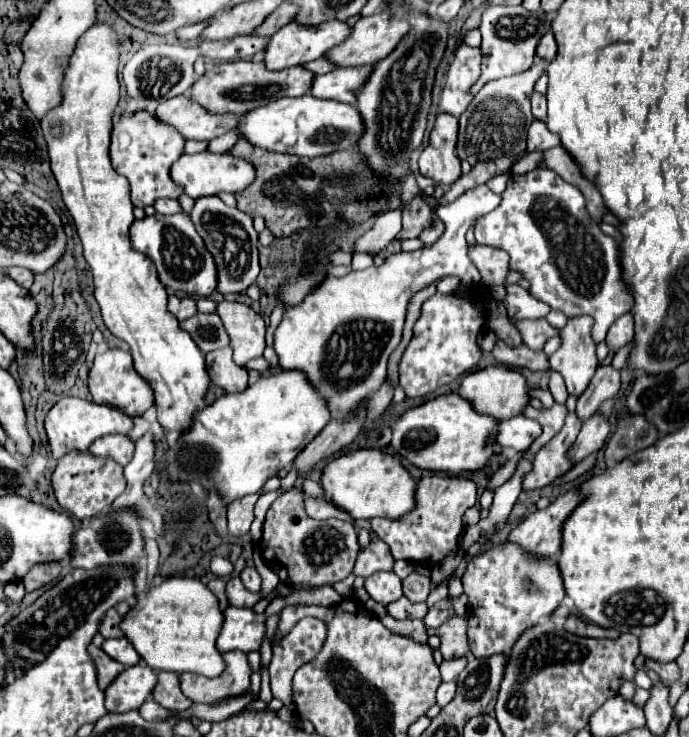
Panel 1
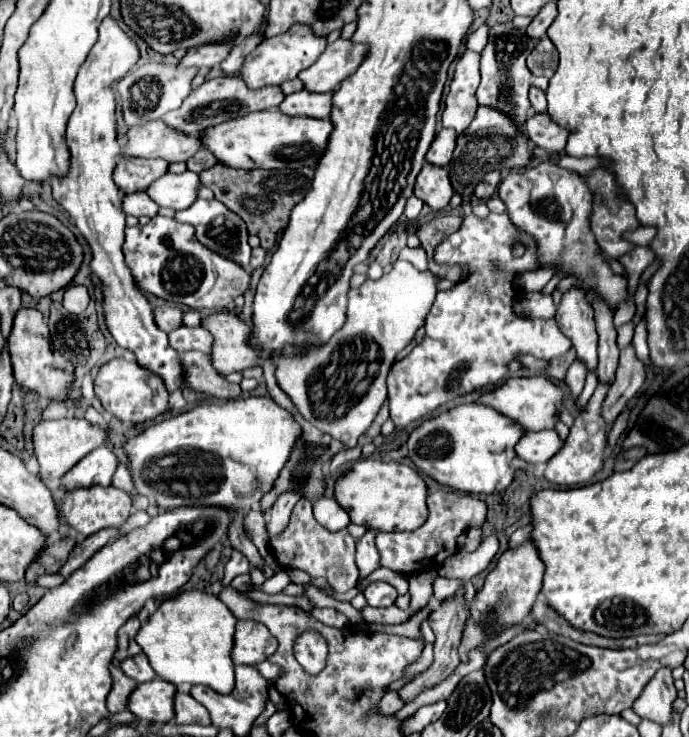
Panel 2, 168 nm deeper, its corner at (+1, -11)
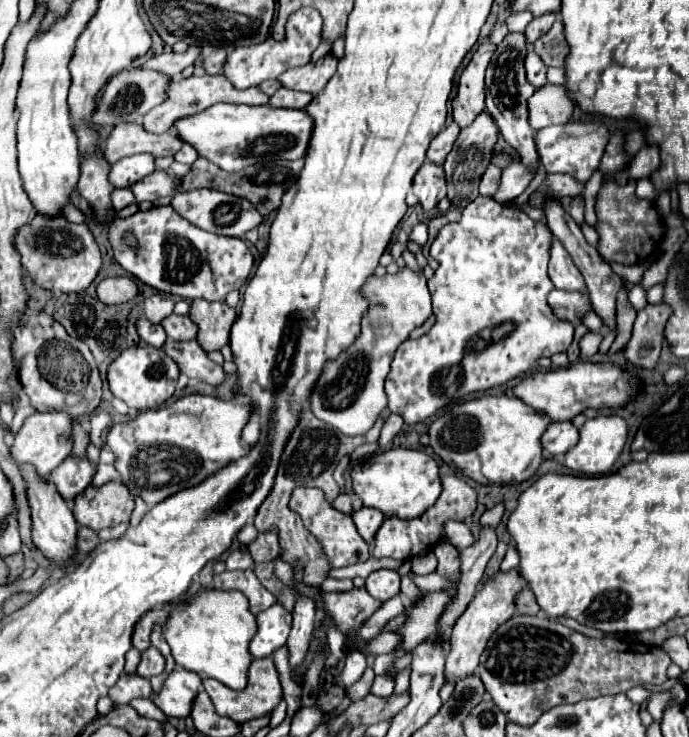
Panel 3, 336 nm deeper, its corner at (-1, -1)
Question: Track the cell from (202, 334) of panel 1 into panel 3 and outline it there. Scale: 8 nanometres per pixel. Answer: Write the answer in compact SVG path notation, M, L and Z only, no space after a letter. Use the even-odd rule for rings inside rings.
M171 314L161 322L161 326L165 328L167 336L173 340L193 340L197 334L197 326L191 322L189 316Z

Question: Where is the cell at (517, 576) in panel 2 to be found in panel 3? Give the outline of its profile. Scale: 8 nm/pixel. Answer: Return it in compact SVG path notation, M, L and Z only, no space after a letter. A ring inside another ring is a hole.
M517 570L511 572L497 572L493 578L489 578L477 596L469 602L467 610L461 614L461 618L455 622L449 638L449 654L447 654L447 664L445 664L445 682L455 684L457 680L471 676L477 670L479 664L479 654L483 652L483 646L487 646L487 638L503 624L507 618L515 614L515 596L521 588L525 588L527 582L519 576Z

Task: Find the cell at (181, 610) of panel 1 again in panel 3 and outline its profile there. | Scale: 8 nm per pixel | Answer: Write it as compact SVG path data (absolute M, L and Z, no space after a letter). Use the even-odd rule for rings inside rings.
M237 590L201 592L187 602L185 610L173 610L165 622L165 640L171 646L177 666L197 672L203 678L215 678L231 690L243 690L247 686L247 670L253 660L249 642L255 634L255 616L249 612L247 598Z

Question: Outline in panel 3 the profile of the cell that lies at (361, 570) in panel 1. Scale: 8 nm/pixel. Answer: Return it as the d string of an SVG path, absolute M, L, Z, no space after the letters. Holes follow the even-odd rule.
M367 506L353 512L353 522L355 522L359 534L363 536L363 540L369 542L369 544L373 544L375 534L377 534L379 526L383 524L383 520L385 520L385 514L381 510L373 510L373 508L367 508Z

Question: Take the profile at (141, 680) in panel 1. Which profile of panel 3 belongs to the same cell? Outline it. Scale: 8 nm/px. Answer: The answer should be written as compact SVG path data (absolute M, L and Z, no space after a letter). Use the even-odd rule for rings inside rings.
M173 670L165 684L161 694L153 694L155 704L165 712L167 718L187 718L191 714L191 706L195 696L199 694L201 676L187 670Z

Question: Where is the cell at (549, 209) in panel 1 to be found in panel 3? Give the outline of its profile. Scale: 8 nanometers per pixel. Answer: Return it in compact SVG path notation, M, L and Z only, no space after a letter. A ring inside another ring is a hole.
M589 116L583 120L571 120L561 126L549 126L537 132L535 144L539 146L539 156L547 172L567 172L581 182L587 182L597 170L599 160L605 152L609 140L607 124L599 116Z

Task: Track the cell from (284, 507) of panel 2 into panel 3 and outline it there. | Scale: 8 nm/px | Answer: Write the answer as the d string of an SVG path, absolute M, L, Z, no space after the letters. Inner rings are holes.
M259 534L253 544L247 546L255 564L271 562L279 556L279 544L275 542L275 534Z

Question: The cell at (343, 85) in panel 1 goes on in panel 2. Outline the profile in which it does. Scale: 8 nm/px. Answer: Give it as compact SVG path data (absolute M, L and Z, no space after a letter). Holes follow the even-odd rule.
M299 90L295 94L285 96L285 100L279 104L279 112L293 114L293 116L313 116L313 118L329 118L333 108L333 92L319 94L319 92L307 92Z

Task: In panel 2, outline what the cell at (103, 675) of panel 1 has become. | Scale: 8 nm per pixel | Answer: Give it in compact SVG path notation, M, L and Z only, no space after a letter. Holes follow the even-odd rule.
M109 666L109 672L111 672L111 678L113 678L113 686L111 686L111 692L107 696L107 708L109 712L119 712L119 710L125 710L125 700L129 698L129 692L133 692L133 688L137 686L135 680L127 678L121 668L117 666Z

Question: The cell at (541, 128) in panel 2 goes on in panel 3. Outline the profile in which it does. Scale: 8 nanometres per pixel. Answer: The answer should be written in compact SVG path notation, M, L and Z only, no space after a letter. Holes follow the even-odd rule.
M545 84L537 88L535 94L527 100L527 108L529 108L531 128L541 130L545 126L569 122L573 116L575 104L563 86Z

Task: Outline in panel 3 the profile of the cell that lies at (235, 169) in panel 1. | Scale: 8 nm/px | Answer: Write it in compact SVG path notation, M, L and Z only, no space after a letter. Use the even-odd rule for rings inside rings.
M155 170L147 178L135 182L131 186L131 192L135 196L135 202L143 202L143 200L153 202L161 196L173 196L177 184L179 184L179 178L171 170Z

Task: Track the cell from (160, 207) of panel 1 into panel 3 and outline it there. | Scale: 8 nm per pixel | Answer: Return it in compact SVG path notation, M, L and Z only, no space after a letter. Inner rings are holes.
M121 188L121 190L113 190L111 192L111 202L113 202L113 210L121 210L127 204L135 202L135 198L133 198L133 194L131 194L129 188Z

